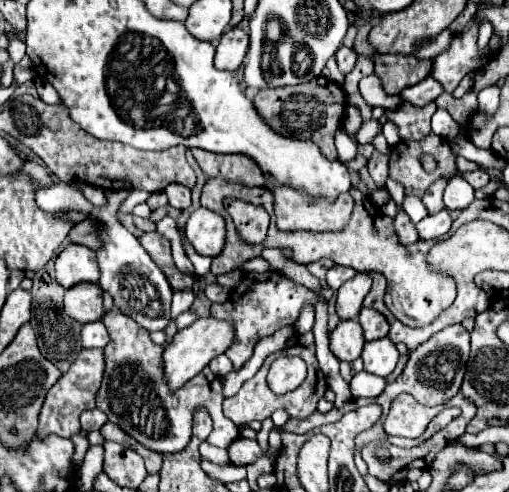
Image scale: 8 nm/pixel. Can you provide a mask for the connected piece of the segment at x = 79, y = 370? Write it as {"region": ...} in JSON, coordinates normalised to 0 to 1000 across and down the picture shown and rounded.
{"region":[[[163,709],[151,726],[151,734],[143,734],[143,742],[136,746],[132,758],[120,762],[120,770],[96,791],[88,819],[81,827],[77,839],[77,872],[73,872],[73,888],[92,888],[92,884],[116,884],[116,888],[143,888],[159,876],[155,864],[155,843],[171,831],[187,827],[187,803],[194,795],[198,783],[198,766],[206,754],[206,726],[202,726],[202,709]]]}

